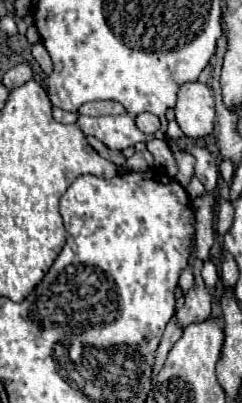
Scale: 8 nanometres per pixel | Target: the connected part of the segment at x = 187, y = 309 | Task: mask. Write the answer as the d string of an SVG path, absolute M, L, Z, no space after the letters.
M191 259L193 273L195 273L195 285L185 297L183 309L177 313L179 325L187 327L193 321L203 321L211 315L211 291L207 289L205 281L201 279L201 261Z

